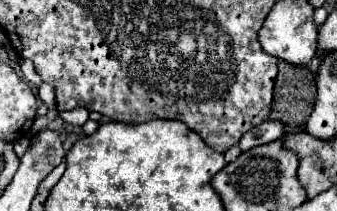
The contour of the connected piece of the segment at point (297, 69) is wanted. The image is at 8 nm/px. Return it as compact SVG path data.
M278 62L278 76L274 82L274 102L270 120L280 120L290 128L302 128L310 118L316 102L316 74L306 66L292 66L288 62Z

